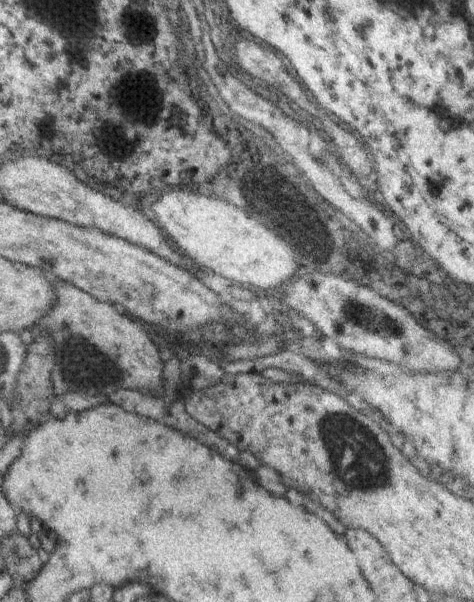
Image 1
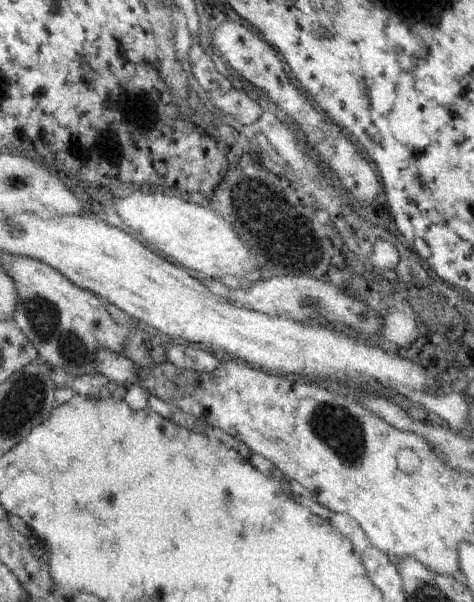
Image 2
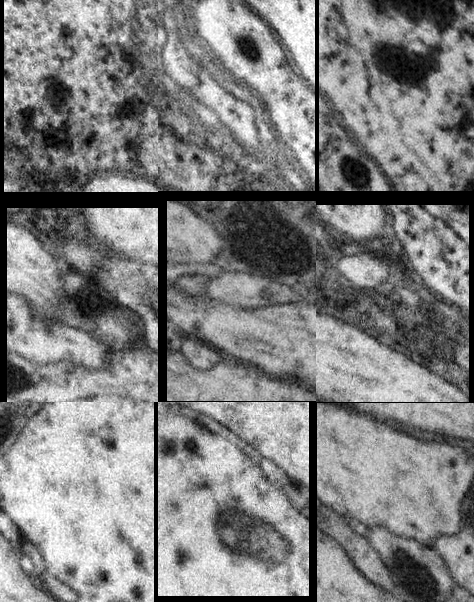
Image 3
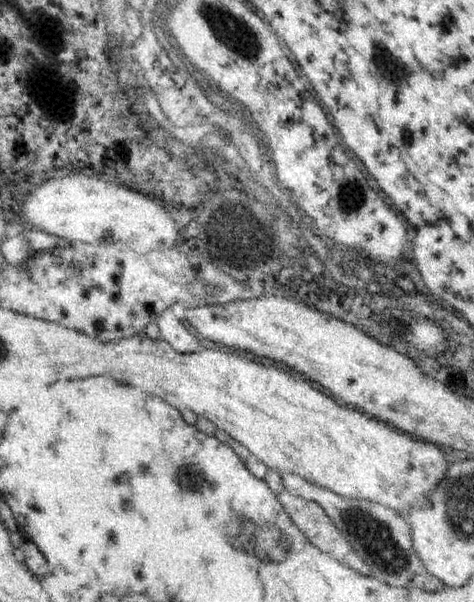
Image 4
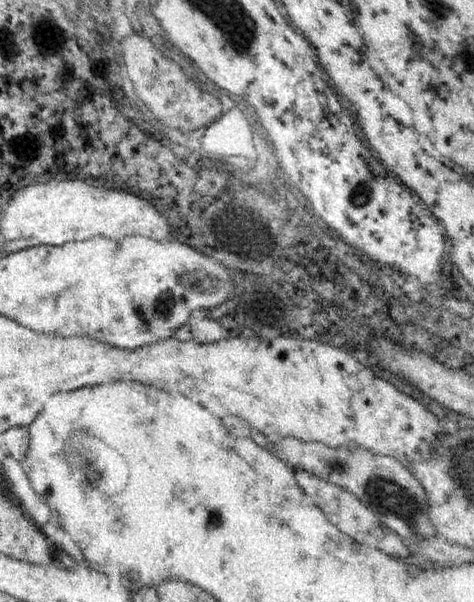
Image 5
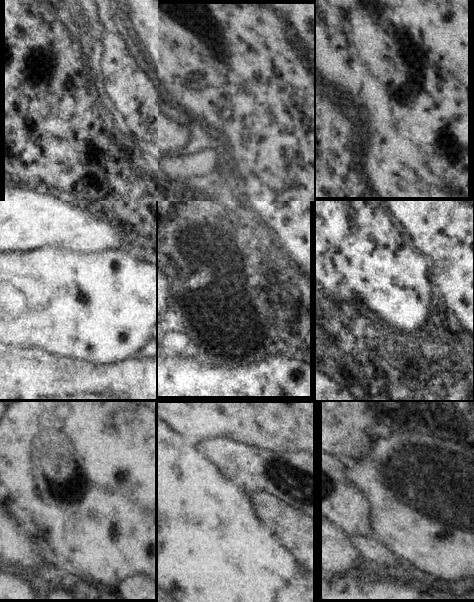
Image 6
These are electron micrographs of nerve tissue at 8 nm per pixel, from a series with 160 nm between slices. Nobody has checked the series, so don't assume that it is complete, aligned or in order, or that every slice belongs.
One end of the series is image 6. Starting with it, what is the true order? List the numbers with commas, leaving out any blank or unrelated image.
6, 5, 4, 3, 2, 1

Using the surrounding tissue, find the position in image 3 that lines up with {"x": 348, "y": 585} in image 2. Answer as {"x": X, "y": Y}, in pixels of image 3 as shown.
{"x": 349, "y": 586}

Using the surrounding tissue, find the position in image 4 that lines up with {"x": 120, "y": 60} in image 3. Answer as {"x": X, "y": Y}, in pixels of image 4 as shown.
{"x": 115, "y": 59}

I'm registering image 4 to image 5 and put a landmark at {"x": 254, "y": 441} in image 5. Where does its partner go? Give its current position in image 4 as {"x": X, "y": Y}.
{"x": 220, "y": 450}

